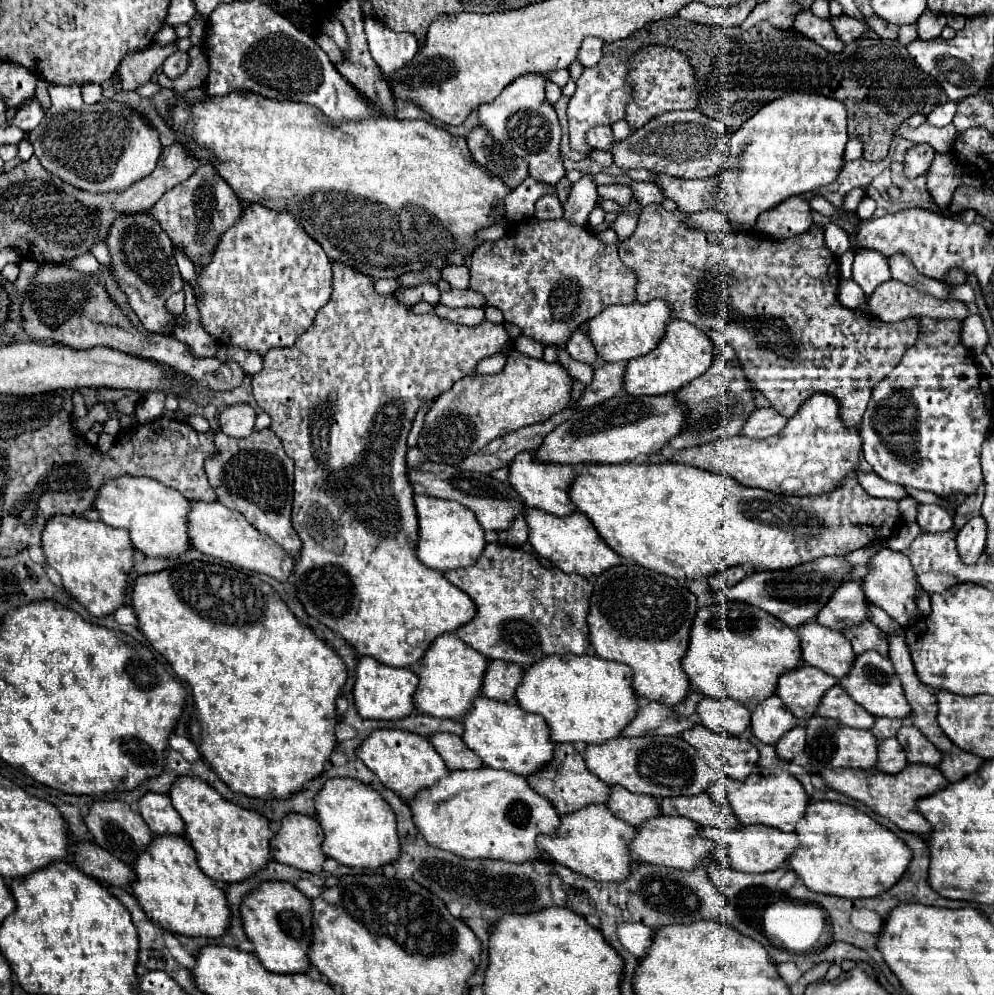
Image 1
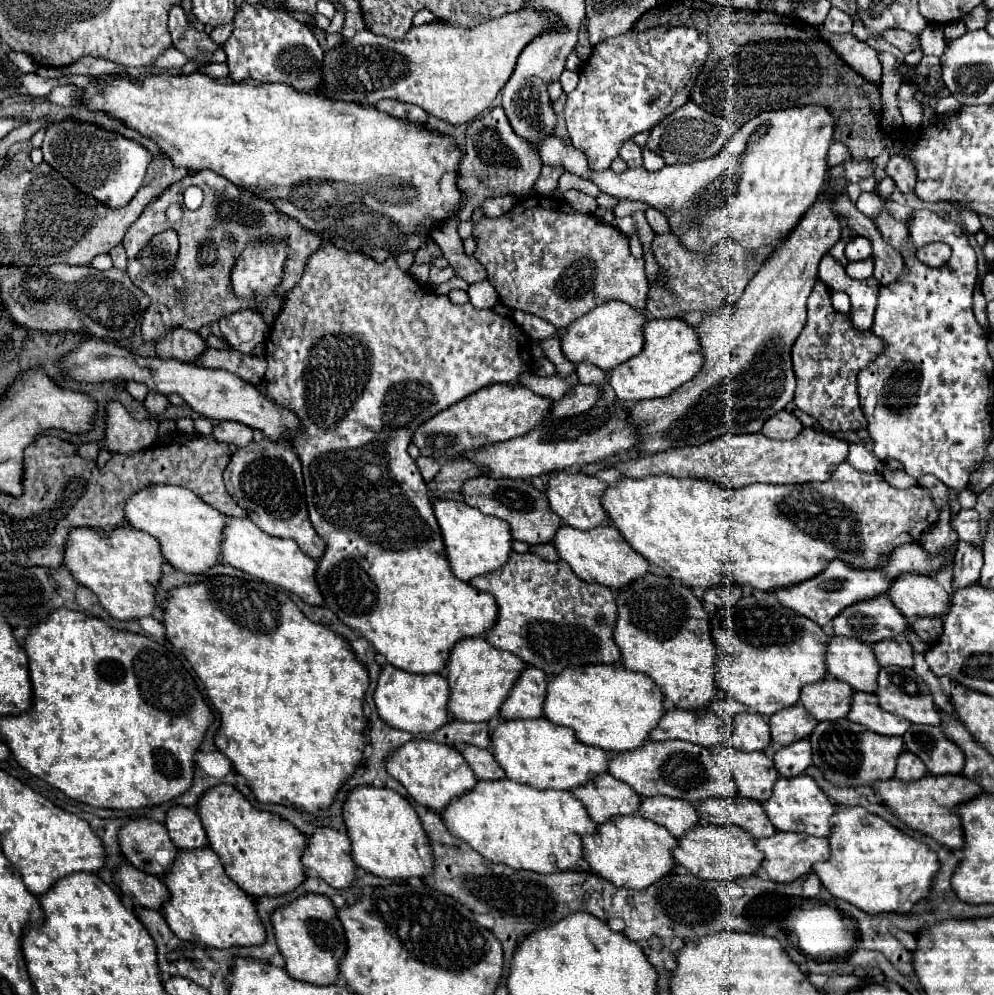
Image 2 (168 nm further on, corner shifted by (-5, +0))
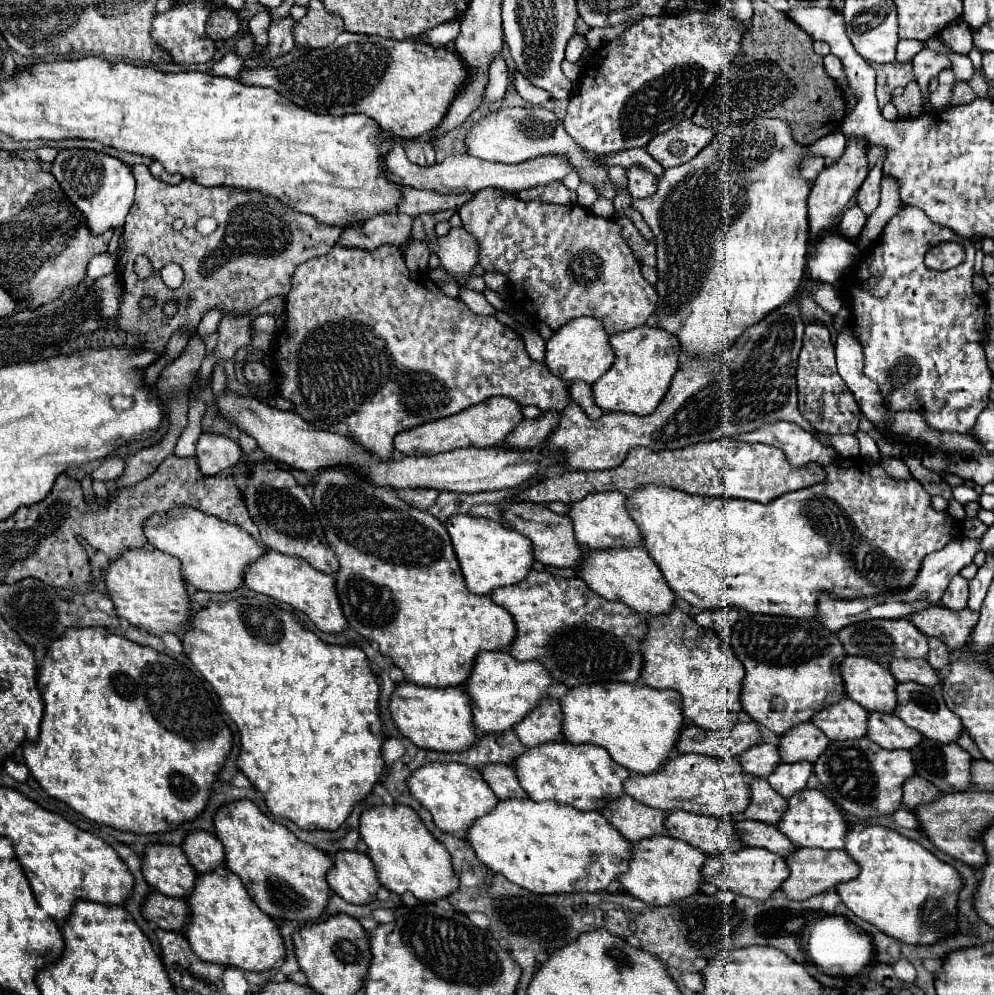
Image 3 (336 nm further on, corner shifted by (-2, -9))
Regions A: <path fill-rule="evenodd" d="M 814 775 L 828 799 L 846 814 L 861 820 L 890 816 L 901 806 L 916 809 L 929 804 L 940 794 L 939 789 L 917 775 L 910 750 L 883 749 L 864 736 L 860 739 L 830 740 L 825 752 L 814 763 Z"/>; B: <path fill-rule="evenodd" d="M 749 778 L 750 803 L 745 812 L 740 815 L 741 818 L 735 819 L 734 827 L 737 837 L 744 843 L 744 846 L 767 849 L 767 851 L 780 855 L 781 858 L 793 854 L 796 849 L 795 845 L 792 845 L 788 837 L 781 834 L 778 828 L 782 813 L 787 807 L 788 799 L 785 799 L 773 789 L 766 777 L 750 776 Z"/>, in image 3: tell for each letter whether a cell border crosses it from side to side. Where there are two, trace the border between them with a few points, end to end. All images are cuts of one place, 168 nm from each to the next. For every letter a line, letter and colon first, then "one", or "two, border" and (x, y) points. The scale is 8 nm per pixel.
A: two, border (915, 774), (912, 774), (901, 787), (902, 805)
B: two, border (740, 818), (760, 820), (777, 826)

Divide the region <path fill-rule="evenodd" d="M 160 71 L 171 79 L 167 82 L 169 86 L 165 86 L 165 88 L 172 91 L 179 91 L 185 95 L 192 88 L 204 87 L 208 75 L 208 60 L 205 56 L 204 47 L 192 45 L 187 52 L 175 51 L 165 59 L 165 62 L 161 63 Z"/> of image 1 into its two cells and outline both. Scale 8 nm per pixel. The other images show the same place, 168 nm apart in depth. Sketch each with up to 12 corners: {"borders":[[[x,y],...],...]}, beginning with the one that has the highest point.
{"borders":[[[203,46],[187,51],[189,65],[165,86],[185,95],[204,87],[208,60]],[[175,51],[161,72],[175,80],[189,65],[187,52]]]}

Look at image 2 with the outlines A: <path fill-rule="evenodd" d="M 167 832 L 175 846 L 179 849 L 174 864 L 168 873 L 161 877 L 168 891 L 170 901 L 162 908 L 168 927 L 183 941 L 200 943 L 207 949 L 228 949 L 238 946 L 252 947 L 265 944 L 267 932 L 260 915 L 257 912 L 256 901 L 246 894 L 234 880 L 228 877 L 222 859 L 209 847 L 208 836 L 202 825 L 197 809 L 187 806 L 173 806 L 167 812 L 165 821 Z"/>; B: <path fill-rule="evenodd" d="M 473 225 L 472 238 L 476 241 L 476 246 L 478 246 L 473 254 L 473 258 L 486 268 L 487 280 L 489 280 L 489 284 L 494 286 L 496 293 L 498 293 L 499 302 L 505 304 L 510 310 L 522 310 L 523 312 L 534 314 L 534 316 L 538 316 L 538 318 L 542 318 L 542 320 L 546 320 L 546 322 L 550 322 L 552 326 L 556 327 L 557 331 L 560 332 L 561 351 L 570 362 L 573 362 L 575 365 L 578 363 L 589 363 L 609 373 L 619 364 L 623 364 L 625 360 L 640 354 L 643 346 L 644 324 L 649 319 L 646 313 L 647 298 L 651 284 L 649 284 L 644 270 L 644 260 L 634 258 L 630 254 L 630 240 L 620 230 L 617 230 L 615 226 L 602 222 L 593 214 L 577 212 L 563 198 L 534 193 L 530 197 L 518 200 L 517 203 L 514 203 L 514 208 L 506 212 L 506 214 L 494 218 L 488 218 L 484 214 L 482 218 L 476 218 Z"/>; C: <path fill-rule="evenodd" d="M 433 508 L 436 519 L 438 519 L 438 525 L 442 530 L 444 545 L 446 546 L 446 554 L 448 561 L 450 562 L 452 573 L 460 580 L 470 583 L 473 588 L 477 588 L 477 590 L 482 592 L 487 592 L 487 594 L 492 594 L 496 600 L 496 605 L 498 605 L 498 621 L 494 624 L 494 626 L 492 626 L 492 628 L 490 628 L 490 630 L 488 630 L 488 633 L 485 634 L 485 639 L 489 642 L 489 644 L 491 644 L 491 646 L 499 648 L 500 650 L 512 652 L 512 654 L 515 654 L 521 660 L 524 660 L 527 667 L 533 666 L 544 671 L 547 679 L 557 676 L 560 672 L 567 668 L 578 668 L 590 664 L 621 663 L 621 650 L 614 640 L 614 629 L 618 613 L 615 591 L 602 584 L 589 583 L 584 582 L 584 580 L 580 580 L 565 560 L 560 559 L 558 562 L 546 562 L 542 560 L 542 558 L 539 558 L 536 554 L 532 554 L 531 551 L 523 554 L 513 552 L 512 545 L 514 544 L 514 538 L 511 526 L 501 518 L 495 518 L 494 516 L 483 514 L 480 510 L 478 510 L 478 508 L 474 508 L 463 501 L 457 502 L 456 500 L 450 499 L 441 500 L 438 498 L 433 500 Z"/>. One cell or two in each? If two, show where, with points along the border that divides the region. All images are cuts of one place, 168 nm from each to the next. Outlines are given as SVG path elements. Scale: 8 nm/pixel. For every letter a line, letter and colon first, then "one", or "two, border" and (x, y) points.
A: two, border (208, 846), (193, 848), (179, 849)
B: two, border (645, 314), (643, 312), (635, 312), (619, 299), (609, 299), (576, 317), (560, 332)
C: two, border (513, 552), (505, 564), (492, 571), (476, 575), (469, 582)

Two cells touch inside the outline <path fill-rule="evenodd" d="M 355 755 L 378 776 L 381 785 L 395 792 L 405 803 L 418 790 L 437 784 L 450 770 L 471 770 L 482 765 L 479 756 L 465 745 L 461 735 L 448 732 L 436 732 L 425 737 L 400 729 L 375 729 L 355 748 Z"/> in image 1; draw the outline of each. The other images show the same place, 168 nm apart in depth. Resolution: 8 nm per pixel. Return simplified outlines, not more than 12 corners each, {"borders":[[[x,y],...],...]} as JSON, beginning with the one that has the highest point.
{"borders":[[[371,731],[355,755],[405,803],[450,771],[429,737]],[[436,732],[429,740],[449,770],[482,765],[461,735]]]}

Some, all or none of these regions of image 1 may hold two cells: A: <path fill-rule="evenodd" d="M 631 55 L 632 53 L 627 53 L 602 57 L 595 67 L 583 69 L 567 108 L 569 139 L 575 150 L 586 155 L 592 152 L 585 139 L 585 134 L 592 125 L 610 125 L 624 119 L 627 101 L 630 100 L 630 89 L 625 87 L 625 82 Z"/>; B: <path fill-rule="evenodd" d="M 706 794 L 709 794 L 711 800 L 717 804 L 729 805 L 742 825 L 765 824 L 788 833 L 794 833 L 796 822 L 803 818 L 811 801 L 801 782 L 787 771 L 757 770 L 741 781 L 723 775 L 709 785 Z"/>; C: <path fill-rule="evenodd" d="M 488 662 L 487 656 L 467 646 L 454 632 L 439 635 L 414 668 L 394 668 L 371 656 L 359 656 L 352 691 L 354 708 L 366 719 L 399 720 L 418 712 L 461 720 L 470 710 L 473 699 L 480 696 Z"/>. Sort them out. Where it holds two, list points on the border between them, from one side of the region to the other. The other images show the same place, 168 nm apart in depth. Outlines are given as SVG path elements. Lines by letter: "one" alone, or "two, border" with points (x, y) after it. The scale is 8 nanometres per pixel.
A: one
B: one
C: two, border (413, 668), (417, 676), (417, 684), (411, 700), (412, 706), (417, 711)

